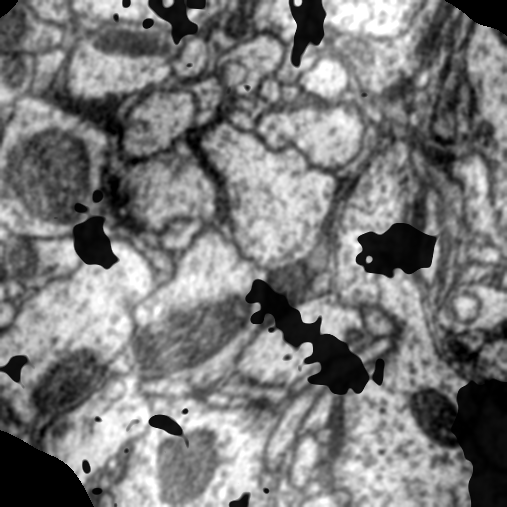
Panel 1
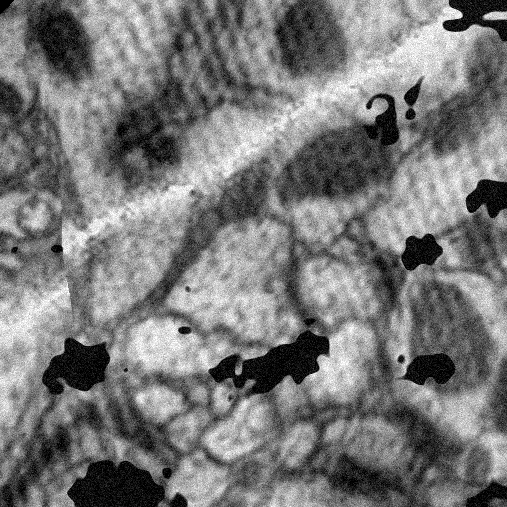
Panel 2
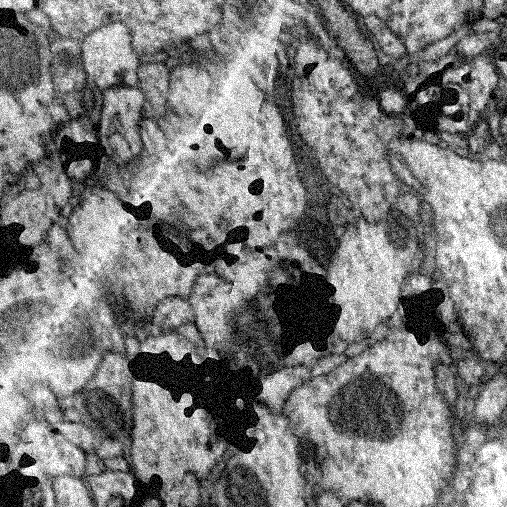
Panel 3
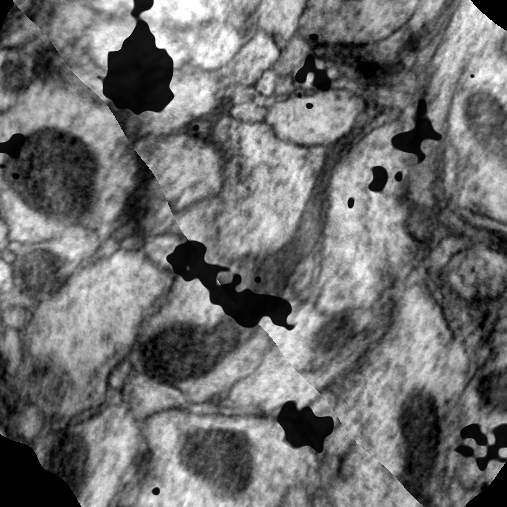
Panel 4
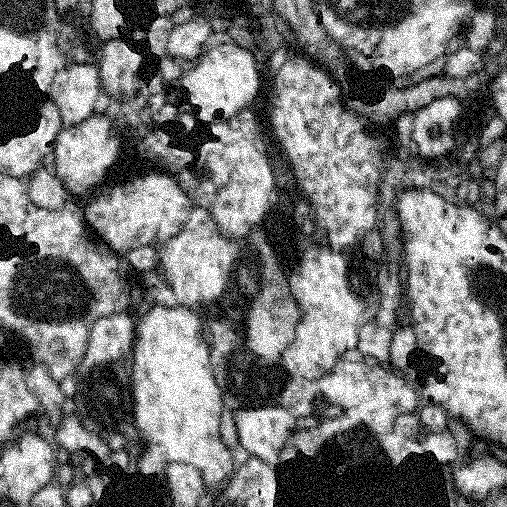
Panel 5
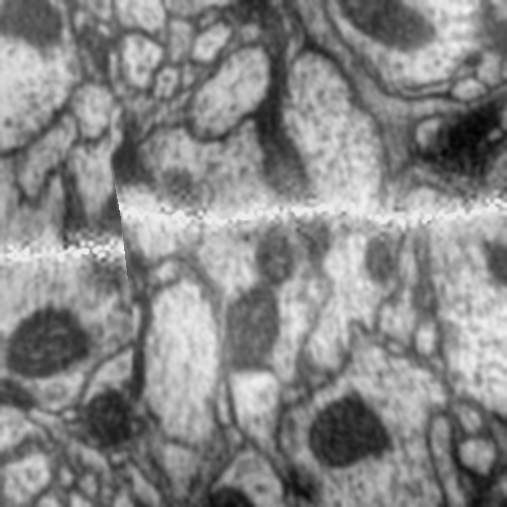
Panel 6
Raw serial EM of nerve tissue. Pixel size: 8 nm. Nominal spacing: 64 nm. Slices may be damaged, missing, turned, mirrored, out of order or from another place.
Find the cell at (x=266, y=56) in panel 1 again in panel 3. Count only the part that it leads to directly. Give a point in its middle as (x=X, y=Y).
(x=122, y=110)

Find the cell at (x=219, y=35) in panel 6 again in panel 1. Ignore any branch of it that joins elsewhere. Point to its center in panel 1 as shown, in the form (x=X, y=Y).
(x=328, y=79)

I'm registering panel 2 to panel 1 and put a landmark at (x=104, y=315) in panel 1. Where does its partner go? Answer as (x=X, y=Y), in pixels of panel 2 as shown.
(x=418, y=192)

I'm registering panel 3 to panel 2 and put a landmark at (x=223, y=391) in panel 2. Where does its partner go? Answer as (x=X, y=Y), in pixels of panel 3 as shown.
(x=158, y=146)

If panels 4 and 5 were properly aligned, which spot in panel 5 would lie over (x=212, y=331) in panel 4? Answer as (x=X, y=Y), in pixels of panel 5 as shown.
(x=221, y=298)

